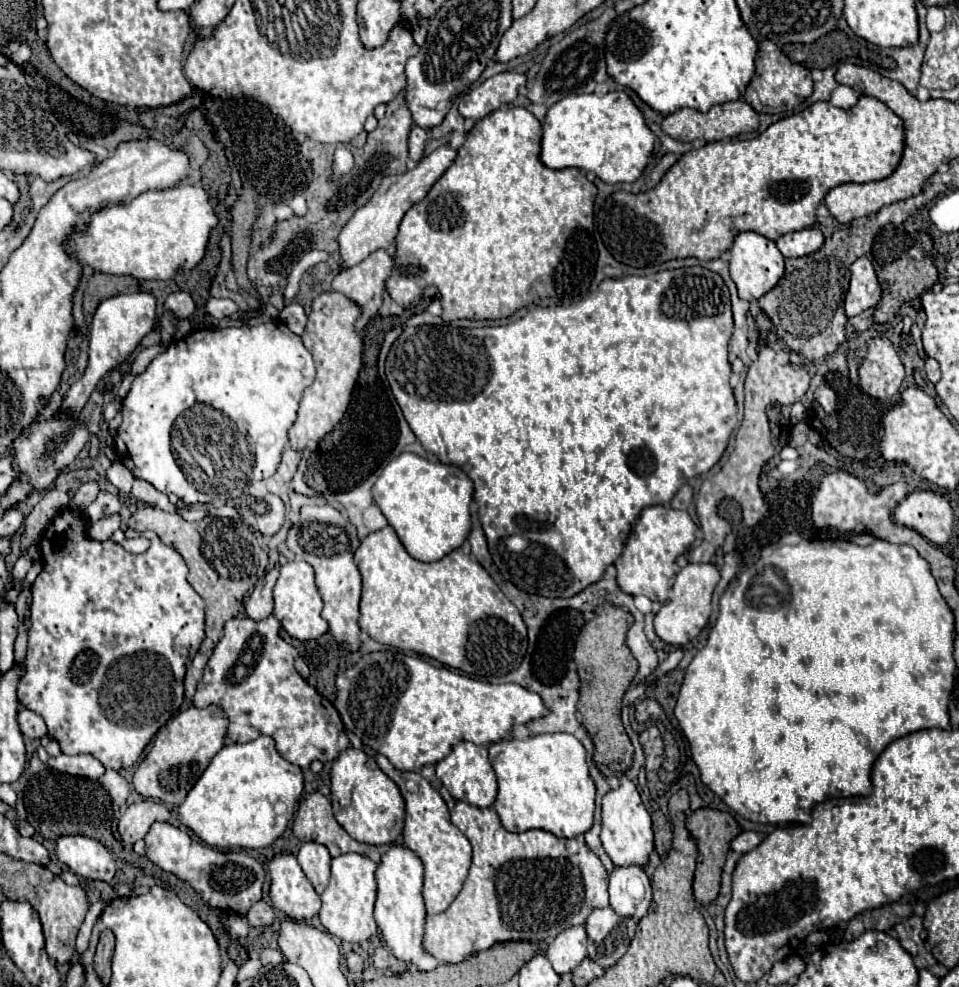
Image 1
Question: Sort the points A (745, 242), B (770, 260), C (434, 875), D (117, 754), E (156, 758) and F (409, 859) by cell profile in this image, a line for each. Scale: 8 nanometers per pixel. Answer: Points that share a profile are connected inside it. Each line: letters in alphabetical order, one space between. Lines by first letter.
A B
C
D
E
F

